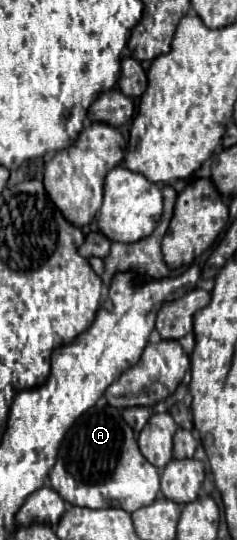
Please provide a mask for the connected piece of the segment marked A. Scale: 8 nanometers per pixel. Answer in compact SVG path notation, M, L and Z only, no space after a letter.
M110 405L92 407L76 419L60 445L50 483L64 501L88 509L122 507L132 513L161 496L158 469L142 457L130 425Z

